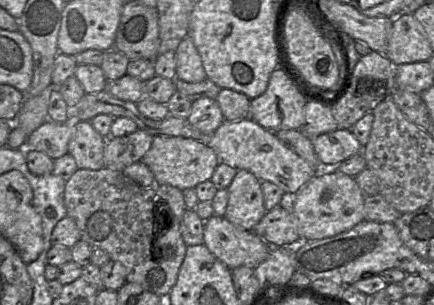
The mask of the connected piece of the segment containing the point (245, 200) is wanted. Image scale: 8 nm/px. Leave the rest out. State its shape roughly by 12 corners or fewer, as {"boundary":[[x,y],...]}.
{"boundary":[[238,169],[225,218],[252,231],[267,210],[261,180]]}

